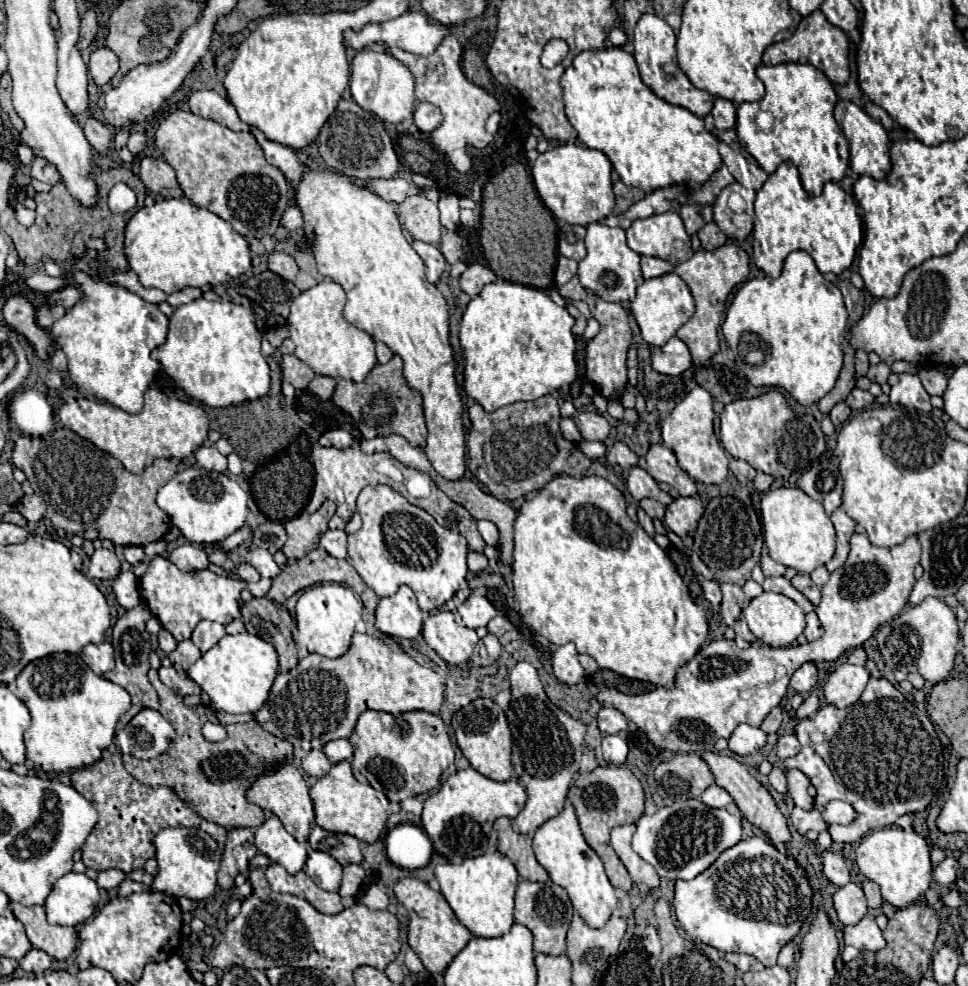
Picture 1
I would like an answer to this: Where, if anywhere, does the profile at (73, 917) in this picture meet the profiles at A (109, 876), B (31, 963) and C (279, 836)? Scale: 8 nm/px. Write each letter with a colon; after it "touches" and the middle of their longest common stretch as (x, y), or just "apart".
A: touches (98, 886)
B: apart
C: apart

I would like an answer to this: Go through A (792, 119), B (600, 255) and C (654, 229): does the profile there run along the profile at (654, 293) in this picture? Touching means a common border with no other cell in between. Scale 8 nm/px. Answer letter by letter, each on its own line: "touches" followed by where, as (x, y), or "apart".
A: apart
B: touches (635, 291)
C: touches (659, 275)

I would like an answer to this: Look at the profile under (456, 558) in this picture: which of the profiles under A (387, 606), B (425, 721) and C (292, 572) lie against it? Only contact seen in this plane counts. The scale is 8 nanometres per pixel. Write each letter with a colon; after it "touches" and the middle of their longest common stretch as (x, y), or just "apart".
A: touches (399, 588)
B: apart
C: touches (361, 577)

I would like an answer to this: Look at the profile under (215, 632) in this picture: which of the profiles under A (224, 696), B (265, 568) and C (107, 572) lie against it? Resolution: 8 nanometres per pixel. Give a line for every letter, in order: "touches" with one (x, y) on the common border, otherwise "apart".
A: touches (214, 645)
B: apart
C: apart

